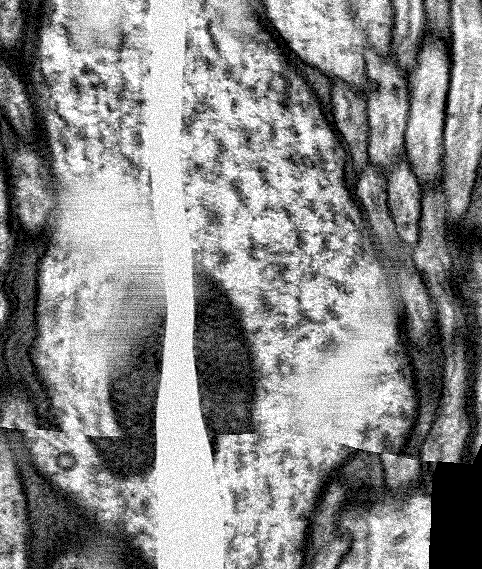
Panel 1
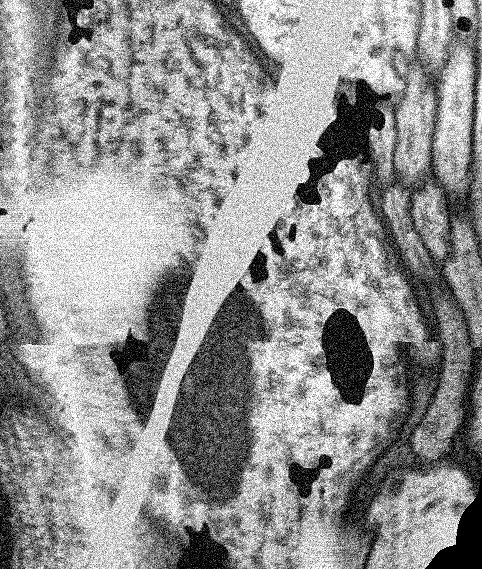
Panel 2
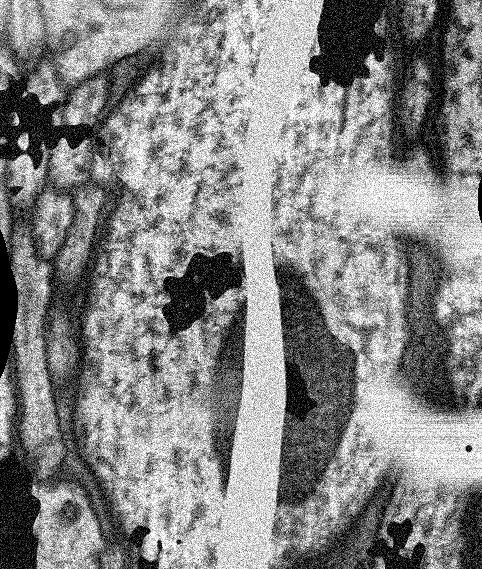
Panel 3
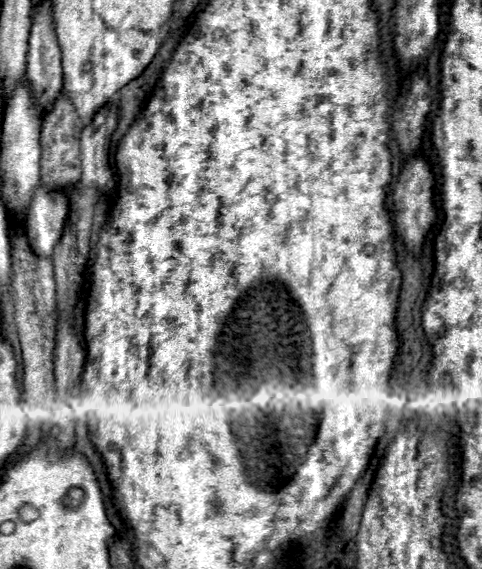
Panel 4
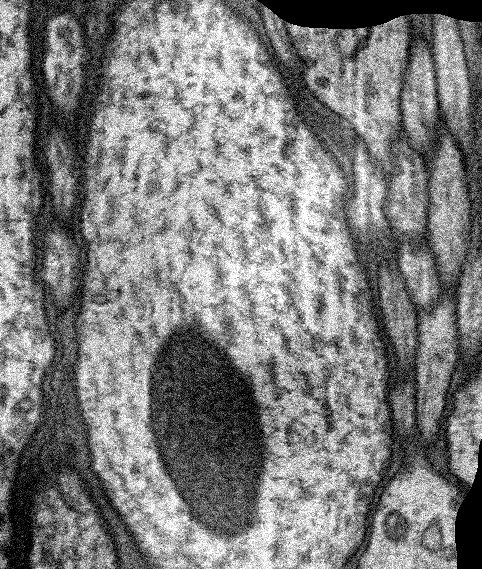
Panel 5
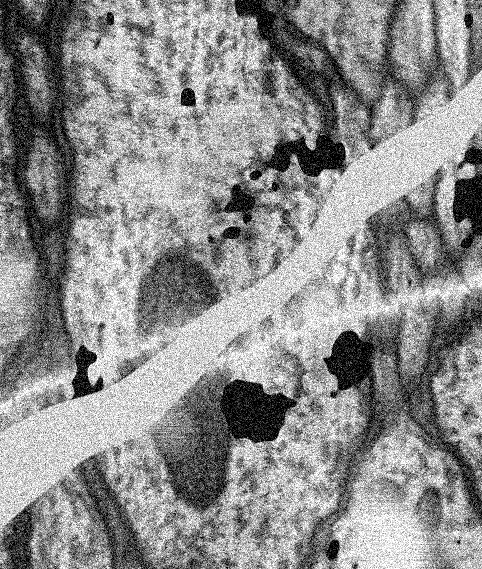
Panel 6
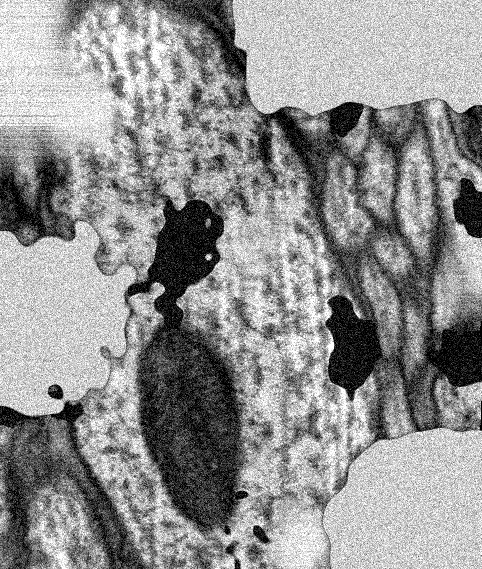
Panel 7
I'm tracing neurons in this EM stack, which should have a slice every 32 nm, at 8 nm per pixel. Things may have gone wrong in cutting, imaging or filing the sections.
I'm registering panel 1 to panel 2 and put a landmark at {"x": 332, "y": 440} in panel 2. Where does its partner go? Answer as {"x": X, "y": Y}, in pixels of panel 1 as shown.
{"x": 342, "y": 435}

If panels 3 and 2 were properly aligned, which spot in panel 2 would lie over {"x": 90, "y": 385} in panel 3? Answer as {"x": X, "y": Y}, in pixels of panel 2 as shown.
{"x": 391, "y": 385}

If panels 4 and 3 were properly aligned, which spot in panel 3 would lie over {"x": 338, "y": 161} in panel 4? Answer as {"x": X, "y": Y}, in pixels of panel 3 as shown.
{"x": 343, "y": 158}

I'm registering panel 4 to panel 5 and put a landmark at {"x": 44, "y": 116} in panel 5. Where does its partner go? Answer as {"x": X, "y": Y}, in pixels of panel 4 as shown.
{"x": 433, "y": 73}

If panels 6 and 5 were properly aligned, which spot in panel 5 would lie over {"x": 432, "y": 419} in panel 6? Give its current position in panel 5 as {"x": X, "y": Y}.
{"x": 443, "y": 457}

